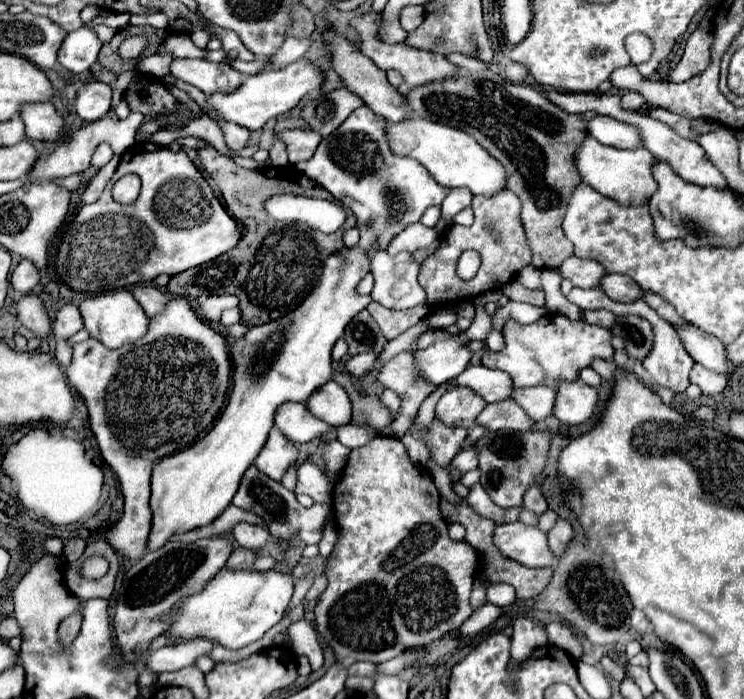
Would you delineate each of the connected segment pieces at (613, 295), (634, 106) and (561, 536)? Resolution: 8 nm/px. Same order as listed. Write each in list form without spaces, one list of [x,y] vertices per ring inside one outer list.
[[[607,274],[601,280],[601,290],[611,300],[617,300],[617,302],[623,302],[623,300],[639,300],[645,294],[643,288],[635,280],[631,280],[629,276],[623,276],[623,274]]]
[[[627,92],[627,94],[621,98],[621,106],[623,106],[623,110],[639,110],[643,102],[645,102],[643,96],[637,94],[637,92]]]
[[[559,518],[547,536],[549,536],[549,550],[555,554],[555,560],[559,560],[563,556],[567,544],[573,540],[573,528],[567,520]]]

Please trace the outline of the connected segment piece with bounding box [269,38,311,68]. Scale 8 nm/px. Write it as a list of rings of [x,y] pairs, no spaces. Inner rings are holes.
[[[287,38],[283,48],[279,48],[279,52],[269,58],[269,62],[273,68],[283,68],[289,62],[303,58],[303,54],[309,50],[309,46],[311,46],[311,38]]]

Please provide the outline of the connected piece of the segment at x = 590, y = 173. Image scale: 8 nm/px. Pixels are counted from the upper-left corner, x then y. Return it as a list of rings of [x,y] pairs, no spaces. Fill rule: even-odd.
[[[587,136],[585,142],[577,148],[575,160],[577,160],[579,174],[583,178],[583,184],[595,188],[605,198],[613,198],[621,206],[645,204],[657,192],[657,182],[653,180],[655,156],[643,146],[637,150],[621,150],[621,148],[605,146],[593,140],[593,136]]]

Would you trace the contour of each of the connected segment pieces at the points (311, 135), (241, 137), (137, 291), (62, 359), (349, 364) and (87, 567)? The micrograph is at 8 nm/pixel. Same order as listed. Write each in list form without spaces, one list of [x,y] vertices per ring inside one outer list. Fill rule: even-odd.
[[[303,128],[277,132],[277,138],[285,142],[291,164],[297,164],[297,162],[301,162],[301,160],[309,160],[309,158],[313,156],[315,148],[317,148],[319,142],[321,142],[321,134],[319,134],[319,132],[303,130]]]
[[[217,120],[217,122],[219,122],[219,126],[221,126],[221,130],[223,130],[223,134],[225,134],[225,142],[227,142],[227,146],[229,146],[231,150],[241,150],[241,148],[247,146],[249,136],[251,136],[251,132],[249,132],[247,128],[241,128],[241,126],[237,126],[237,124],[229,124],[229,122],[225,122],[225,120]]]
[[[147,284],[147,286],[135,286],[131,292],[141,302],[143,310],[145,310],[145,314],[149,318],[161,314],[165,310],[165,304],[171,300],[169,292],[161,292],[159,288],[155,288],[151,284]]]
[[[67,340],[57,344],[54,358],[62,368],[66,369],[69,366],[72,358],[72,348],[68,345]]]
[[[357,354],[345,362],[345,370],[353,374],[355,378],[361,378],[361,376],[367,376],[375,368],[377,360],[379,360],[377,354]]]
[[[95,556],[95,558],[89,558],[89,560],[83,564],[80,573],[87,578],[101,578],[101,576],[105,576],[107,568],[109,568],[109,564],[107,564],[103,558]]]

